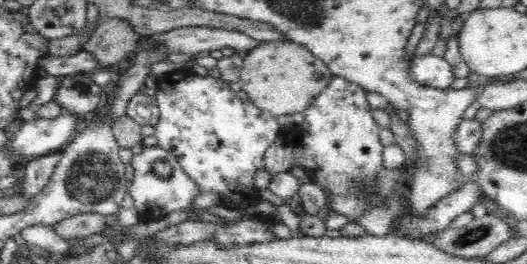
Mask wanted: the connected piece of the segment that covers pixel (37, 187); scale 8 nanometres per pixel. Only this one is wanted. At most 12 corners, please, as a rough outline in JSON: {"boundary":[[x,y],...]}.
{"boundary":[[62,151],[29,160],[20,181],[28,201],[48,185]]}

